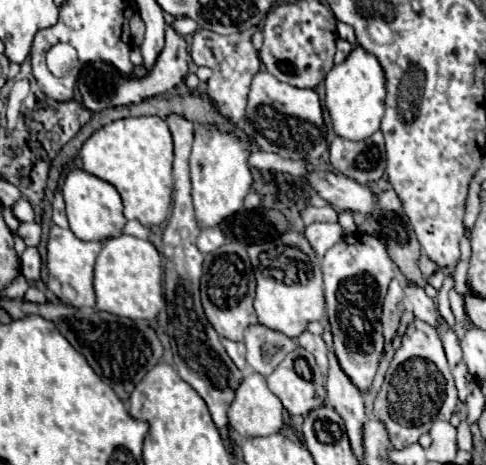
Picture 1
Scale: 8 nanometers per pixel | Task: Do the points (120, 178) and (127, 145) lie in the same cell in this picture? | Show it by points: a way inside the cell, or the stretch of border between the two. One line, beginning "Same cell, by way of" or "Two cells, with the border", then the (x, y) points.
Same cell, by way of (125, 162)

